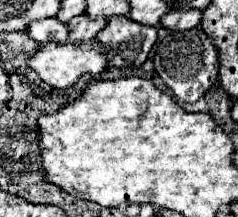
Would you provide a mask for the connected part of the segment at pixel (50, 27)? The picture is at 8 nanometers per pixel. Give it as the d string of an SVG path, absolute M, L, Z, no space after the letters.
M46 17L42 21L34 21L30 27L28 27L28 33L34 41L38 41L40 45L46 45L46 43L66 43L68 41L68 25L58 21L58 17Z

